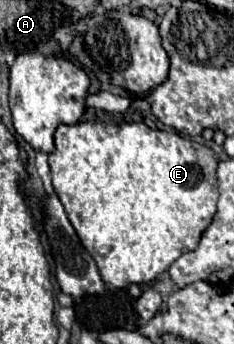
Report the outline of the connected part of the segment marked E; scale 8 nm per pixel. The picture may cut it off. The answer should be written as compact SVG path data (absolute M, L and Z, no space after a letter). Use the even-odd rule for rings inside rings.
M83 121L59 125L49 167L53 189L83 247L95 259L101 279L117 289L127 289L133 283L147 285L185 251L193 251L217 209L217 159L213 151L179 133L149 129L145 123Z

